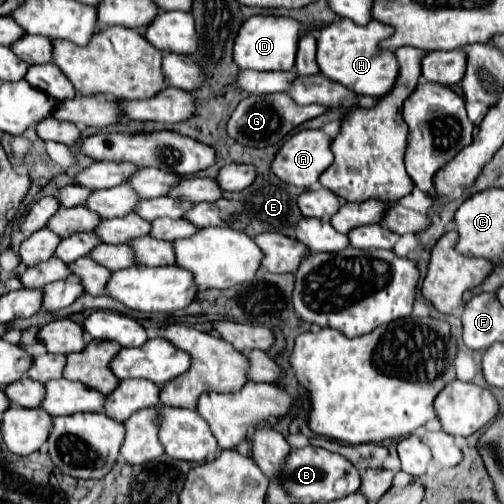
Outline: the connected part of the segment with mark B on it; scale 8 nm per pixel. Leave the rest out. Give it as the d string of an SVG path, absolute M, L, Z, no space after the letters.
M311 445L291 451L291 455L285 461L281 477L283 477L281 483L283 483L285 491L291 497L301 499L303 503L335 501L335 499L355 493L361 487L361 475L357 471L357 467L351 465L351 461L347 461L345 457L341 457L337 453L331 453L331 451L319 449L319 447L311 447Z

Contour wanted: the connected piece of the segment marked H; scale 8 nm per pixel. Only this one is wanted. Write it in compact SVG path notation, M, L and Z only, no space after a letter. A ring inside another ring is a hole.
M343 19L337 25L325 25L317 37L317 63L321 73L357 95L387 95L399 77L399 61L391 49L381 49L379 43L389 39L393 31L395 29L391 25L383 25L379 21L371 21L365 27L355 25L349 19Z

